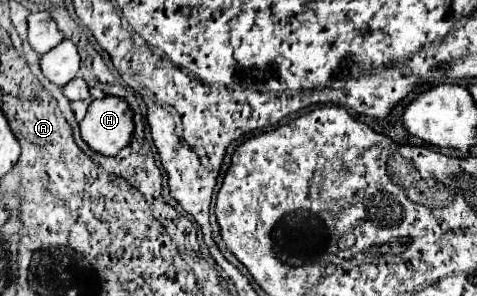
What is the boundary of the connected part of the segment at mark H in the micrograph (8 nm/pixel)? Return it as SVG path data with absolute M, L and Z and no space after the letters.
M107 95L95 99L87 107L85 119L79 123L83 141L97 153L117 155L131 143L133 137L133 109L121 97Z

